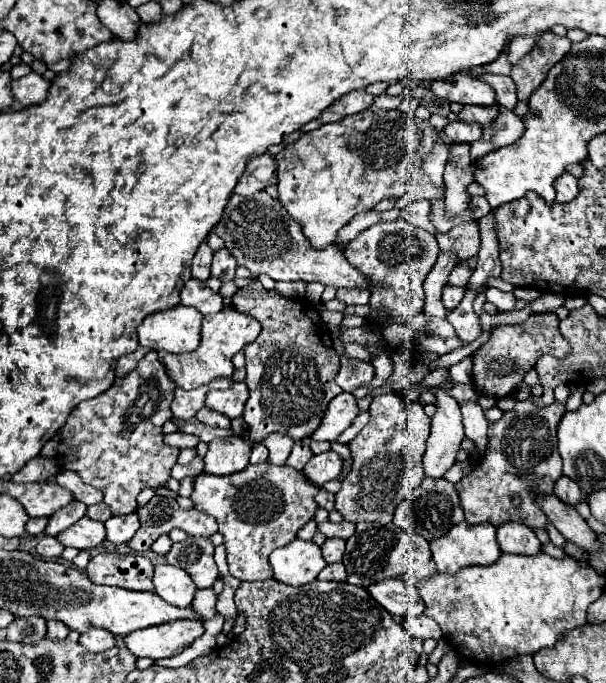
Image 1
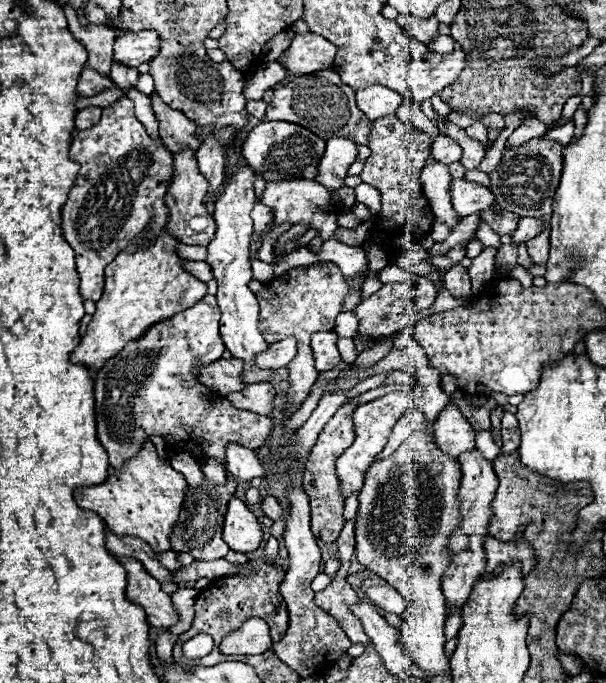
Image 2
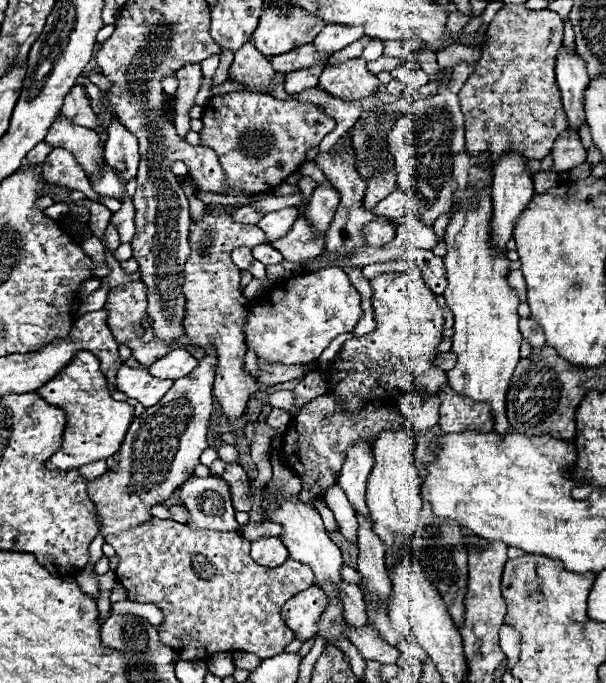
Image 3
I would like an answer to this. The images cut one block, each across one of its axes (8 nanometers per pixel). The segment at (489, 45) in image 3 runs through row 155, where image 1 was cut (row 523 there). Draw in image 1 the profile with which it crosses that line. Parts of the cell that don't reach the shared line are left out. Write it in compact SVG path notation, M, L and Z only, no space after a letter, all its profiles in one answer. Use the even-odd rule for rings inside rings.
M518 400L514 406L514 412L506 412L498 422L488 426L488 444L486 444L482 462L456 484L460 504L464 508L468 524L490 522L492 526L500 526L504 522L522 522L532 530L546 528L548 518L542 512L538 498L550 496L554 492L556 480L562 476L562 458L556 452L556 426L564 412L566 412L564 404L560 402L540 408L532 400L522 400L522 402Z

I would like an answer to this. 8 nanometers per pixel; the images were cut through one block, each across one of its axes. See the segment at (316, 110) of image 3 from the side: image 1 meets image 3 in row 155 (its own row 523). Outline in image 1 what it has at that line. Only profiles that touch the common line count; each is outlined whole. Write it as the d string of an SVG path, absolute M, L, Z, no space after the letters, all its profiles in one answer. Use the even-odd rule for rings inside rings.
M270 462L262 464L250 464L246 470L230 476L214 476L214 474L198 474L194 480L194 492L190 500L194 502L194 508L200 512L206 512L208 516L216 518L218 532L224 536L224 548L228 554L228 566L230 574L238 580L266 580L272 578L272 566L268 562L268 556L272 550L290 544L296 538L296 532L314 518L318 510L318 502L314 496L320 492L320 486L310 482L304 472L290 470L288 466L274 466Z

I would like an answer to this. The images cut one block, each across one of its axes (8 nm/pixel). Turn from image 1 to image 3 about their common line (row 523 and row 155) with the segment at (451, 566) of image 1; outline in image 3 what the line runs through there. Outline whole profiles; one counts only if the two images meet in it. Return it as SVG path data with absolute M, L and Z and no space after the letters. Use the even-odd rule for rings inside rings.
M466 152L454 160L454 180L458 188L454 192L454 202L466 202L472 198L472 186L482 180L488 188L474 194L478 206L476 210L456 210L446 228L446 246L448 254L444 256L448 286L444 290L444 298L448 308L454 312L454 336L452 336L452 352L458 354L456 366L448 372L450 388L466 396L474 402L484 402L492 408L494 416L494 432L506 436L510 432L510 424L506 420L506 392L510 388L510 380L514 376L514 368L520 360L520 344L522 334L518 330L518 298L516 292L508 286L508 270L510 262L504 254L496 254L488 244L488 222L490 222L490 182L492 172L482 170L480 164L486 158L470 160Z

